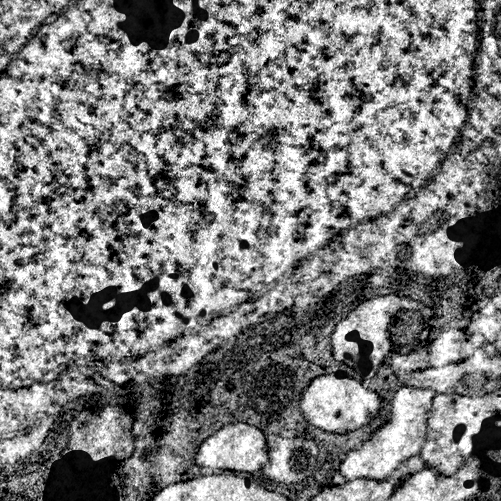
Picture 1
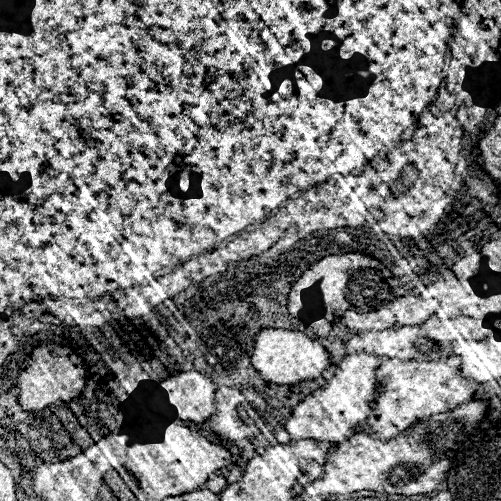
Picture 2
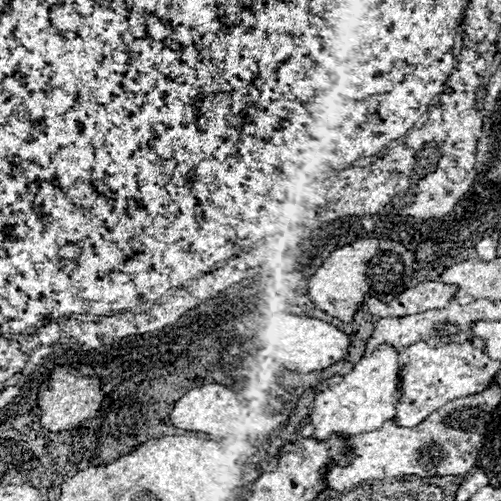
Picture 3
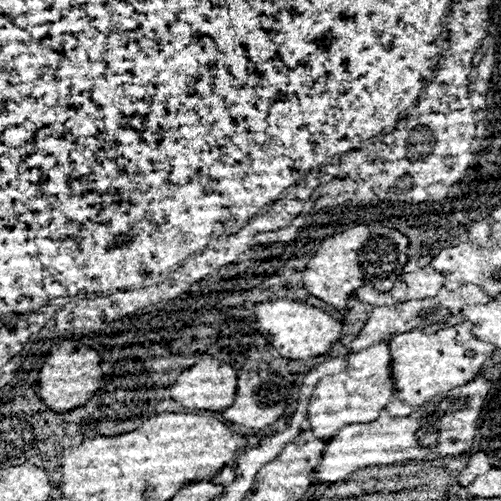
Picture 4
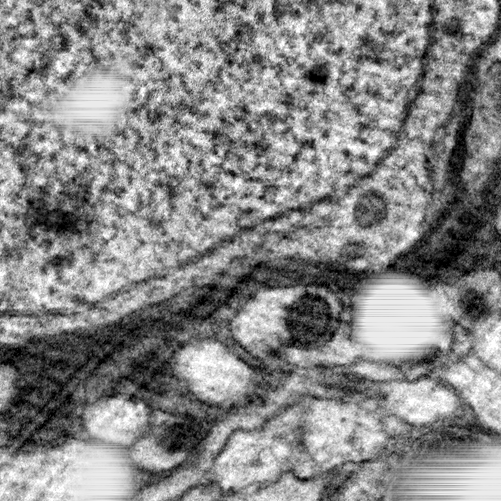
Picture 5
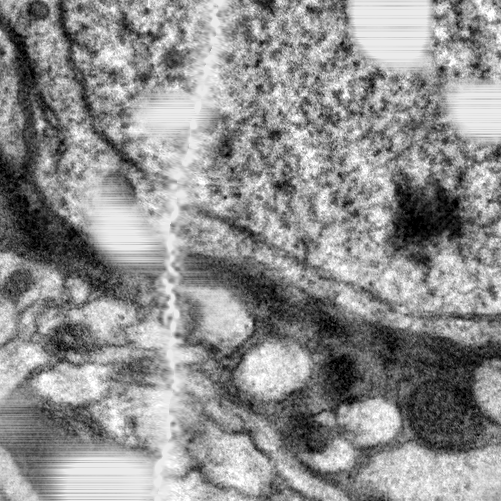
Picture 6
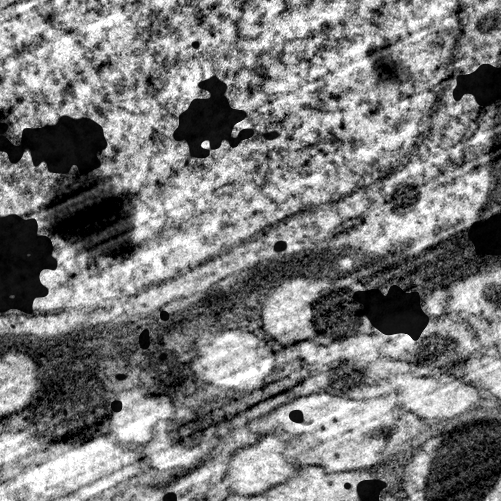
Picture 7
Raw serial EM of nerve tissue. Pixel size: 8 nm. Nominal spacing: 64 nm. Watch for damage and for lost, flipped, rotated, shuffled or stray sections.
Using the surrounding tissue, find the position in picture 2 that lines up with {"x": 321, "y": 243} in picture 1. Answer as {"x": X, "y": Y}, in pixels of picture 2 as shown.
{"x": 289, "y": 198}

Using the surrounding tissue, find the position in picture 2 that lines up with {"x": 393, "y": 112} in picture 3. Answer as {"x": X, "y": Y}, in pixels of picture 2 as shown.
{"x": 376, "y": 125}

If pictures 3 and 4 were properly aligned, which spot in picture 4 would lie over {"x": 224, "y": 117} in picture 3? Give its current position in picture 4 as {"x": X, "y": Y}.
{"x": 221, "y": 93}

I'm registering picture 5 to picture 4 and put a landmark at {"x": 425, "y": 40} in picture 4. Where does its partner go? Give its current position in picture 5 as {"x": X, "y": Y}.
{"x": 390, "y": 113}

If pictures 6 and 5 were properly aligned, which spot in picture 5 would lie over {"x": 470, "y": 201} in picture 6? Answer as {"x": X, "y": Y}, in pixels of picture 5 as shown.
{"x": 15, "y": 198}

